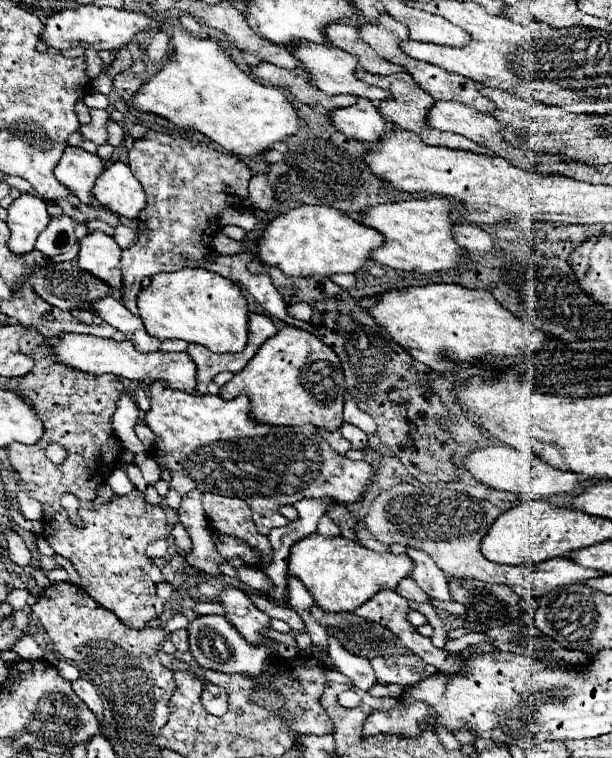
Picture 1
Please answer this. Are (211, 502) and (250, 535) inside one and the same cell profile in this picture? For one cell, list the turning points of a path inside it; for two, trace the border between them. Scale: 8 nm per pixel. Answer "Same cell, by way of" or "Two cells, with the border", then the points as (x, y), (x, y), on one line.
Same cell, by way of (232, 521), (247, 536)

